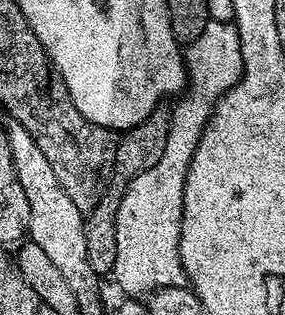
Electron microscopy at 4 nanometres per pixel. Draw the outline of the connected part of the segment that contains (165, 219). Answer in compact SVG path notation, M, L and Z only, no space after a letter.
M209 20L201 34L190 45L184 46L183 56L187 88L180 100L176 102L178 105L172 106L163 155L152 167L147 167L147 171L130 179L125 194L121 196L119 211L115 219L115 267L111 277L112 280L117 280L118 287L125 292L122 293L125 295L141 295L137 293L148 295L154 289L179 287L186 284L185 272L179 255L179 235L183 219L183 187L187 179L187 171L197 150L199 139L207 127L209 117L213 114L214 107L217 106L217 100L231 87L235 87L235 83L245 72L245 60L239 47L237 26L228 21Z

